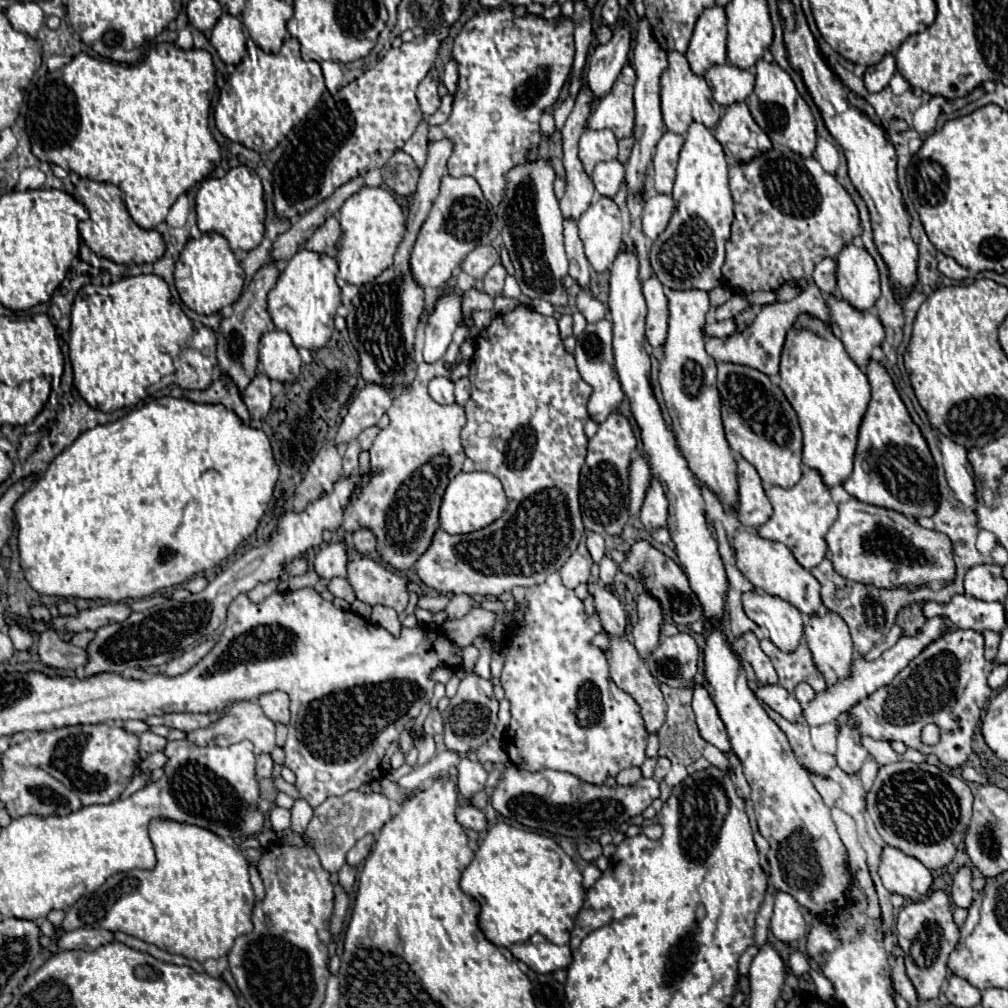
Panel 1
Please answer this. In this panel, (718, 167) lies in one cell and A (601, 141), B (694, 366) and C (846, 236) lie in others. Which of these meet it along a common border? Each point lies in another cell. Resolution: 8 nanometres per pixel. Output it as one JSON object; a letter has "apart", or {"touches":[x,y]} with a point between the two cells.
{"A":"apart","B":{"touches":[685,289]},"C":{"touches":[731,223]}}

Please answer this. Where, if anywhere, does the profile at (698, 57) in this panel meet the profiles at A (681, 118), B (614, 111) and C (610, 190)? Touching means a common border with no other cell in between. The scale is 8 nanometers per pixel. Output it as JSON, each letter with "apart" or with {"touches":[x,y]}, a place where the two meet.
{"A":{"touches":[691,67]},"B":"apart","C":"apart"}

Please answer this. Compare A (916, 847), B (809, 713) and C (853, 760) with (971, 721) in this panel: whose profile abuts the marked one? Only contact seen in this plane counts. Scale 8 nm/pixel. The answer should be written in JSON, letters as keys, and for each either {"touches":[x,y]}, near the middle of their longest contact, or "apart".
{"A":{"touches":[945,767]},"B":{"touches":[919,653]},"C":{"touches":[853,725]}}

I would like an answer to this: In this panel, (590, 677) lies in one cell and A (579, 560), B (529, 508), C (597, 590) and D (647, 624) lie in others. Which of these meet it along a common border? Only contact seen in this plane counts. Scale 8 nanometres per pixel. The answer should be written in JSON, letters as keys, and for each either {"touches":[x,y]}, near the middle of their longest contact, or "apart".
{"A":{"touches":[563,582]},"B":{"touches":[542,582]},"C":{"touches":[600,622]},"D":"apart"}

